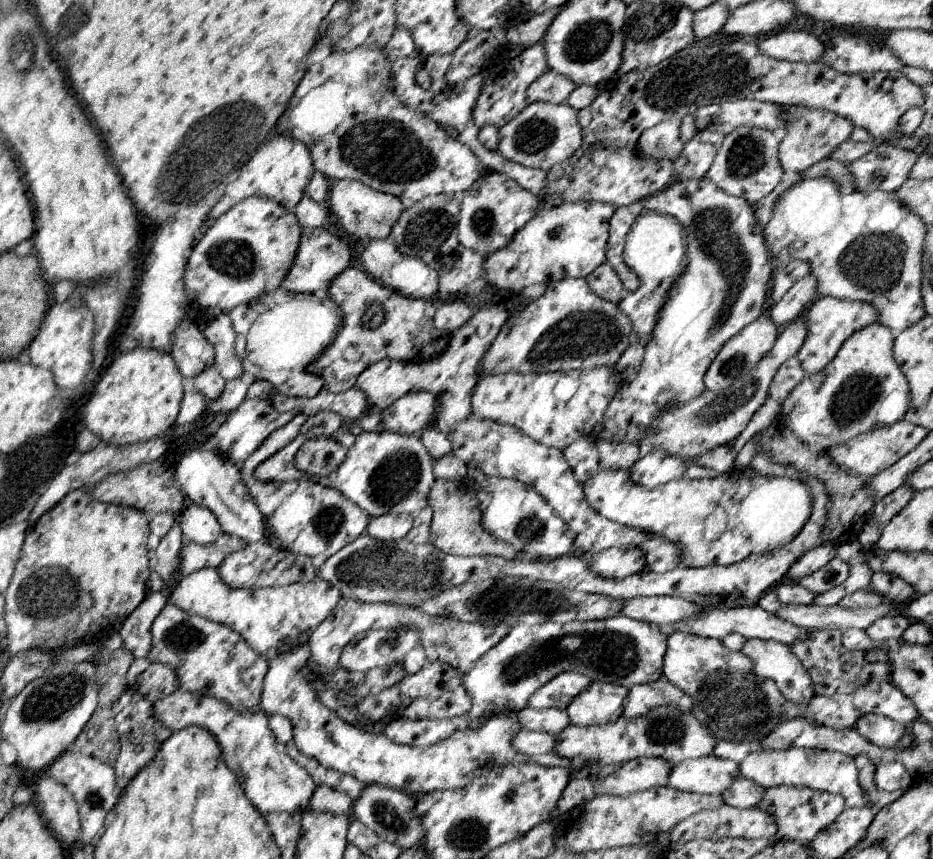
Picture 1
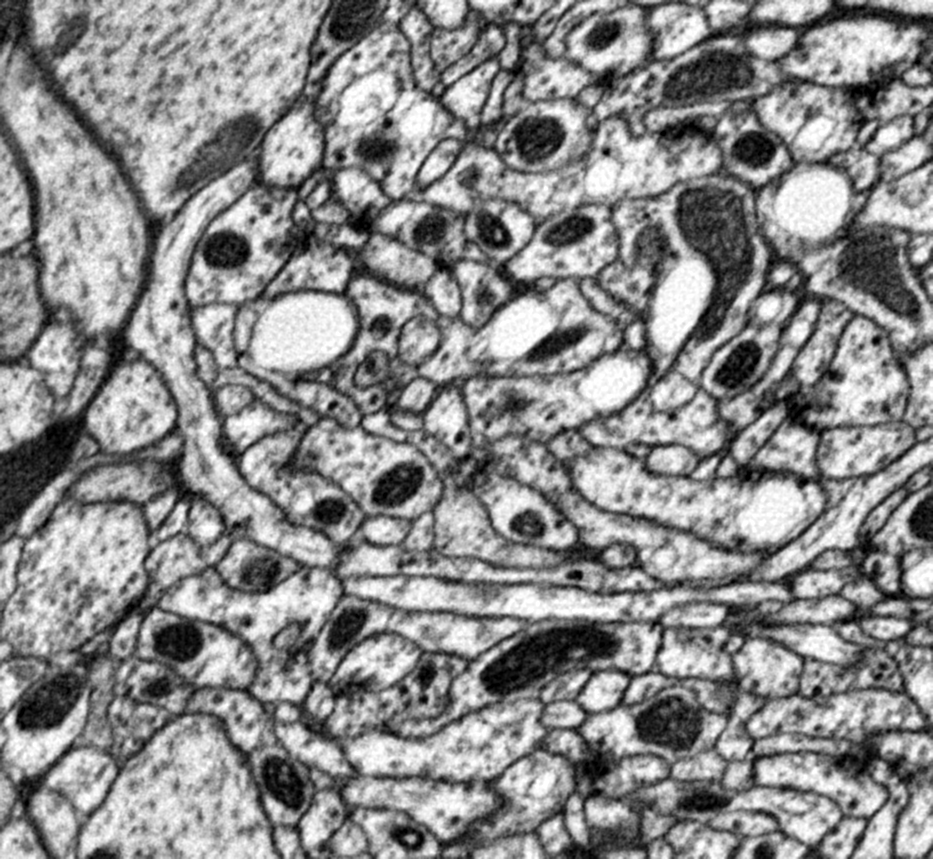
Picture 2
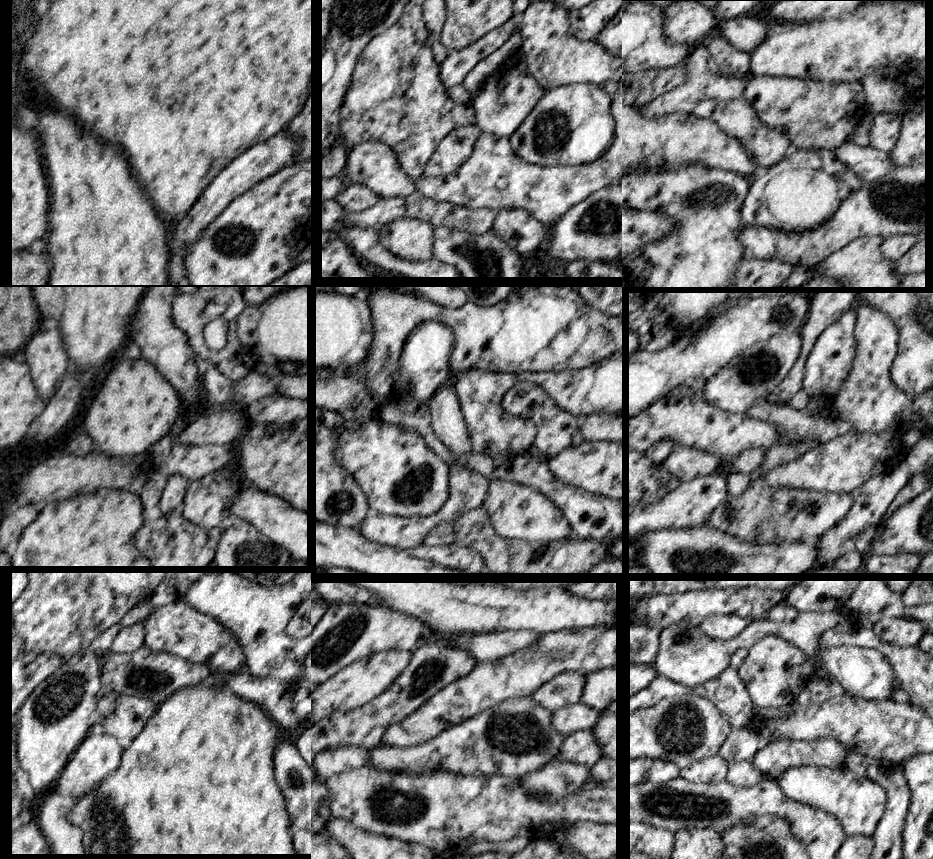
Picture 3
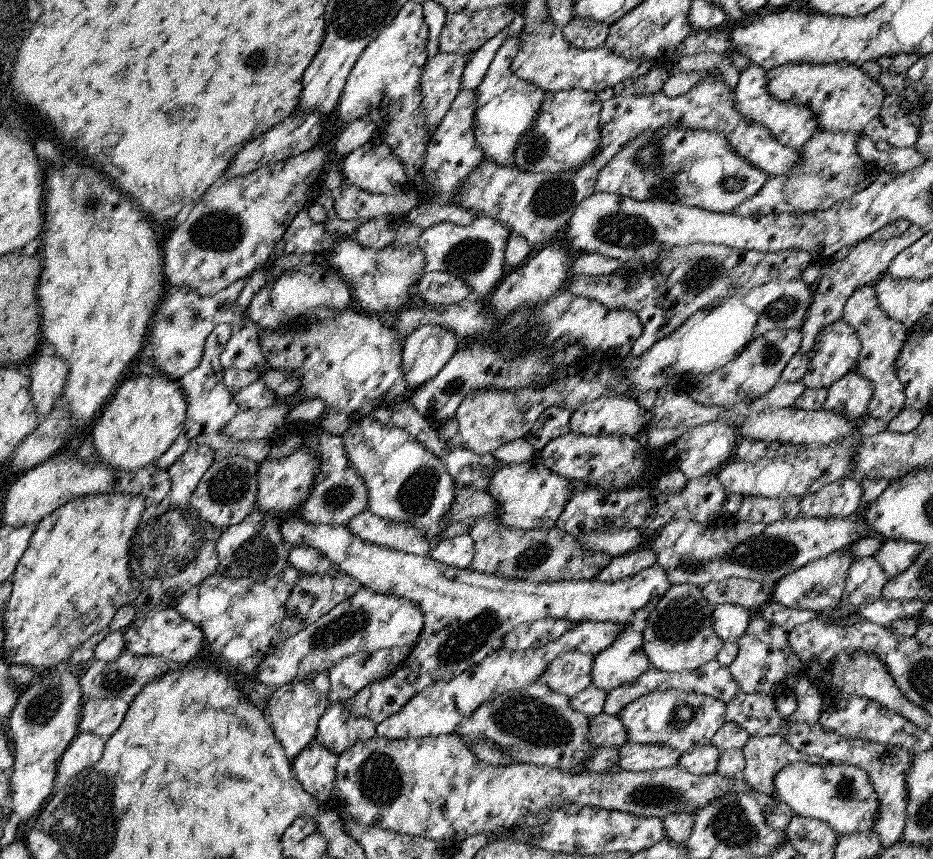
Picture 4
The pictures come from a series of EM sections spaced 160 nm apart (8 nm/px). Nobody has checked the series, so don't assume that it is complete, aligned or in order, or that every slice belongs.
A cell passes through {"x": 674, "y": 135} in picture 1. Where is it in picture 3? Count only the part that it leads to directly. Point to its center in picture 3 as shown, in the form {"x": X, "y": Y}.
{"x": 701, "y": 84}

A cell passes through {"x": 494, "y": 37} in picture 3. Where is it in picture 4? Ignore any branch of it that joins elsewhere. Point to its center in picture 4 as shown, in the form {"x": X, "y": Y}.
{"x": 442, "y": 79}

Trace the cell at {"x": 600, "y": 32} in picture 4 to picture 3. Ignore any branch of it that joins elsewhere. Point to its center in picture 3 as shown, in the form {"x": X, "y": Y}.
{"x": 587, "y": 23}

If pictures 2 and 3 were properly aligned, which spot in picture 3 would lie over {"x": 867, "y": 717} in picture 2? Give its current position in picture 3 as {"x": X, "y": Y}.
{"x": 874, "y": 725}

